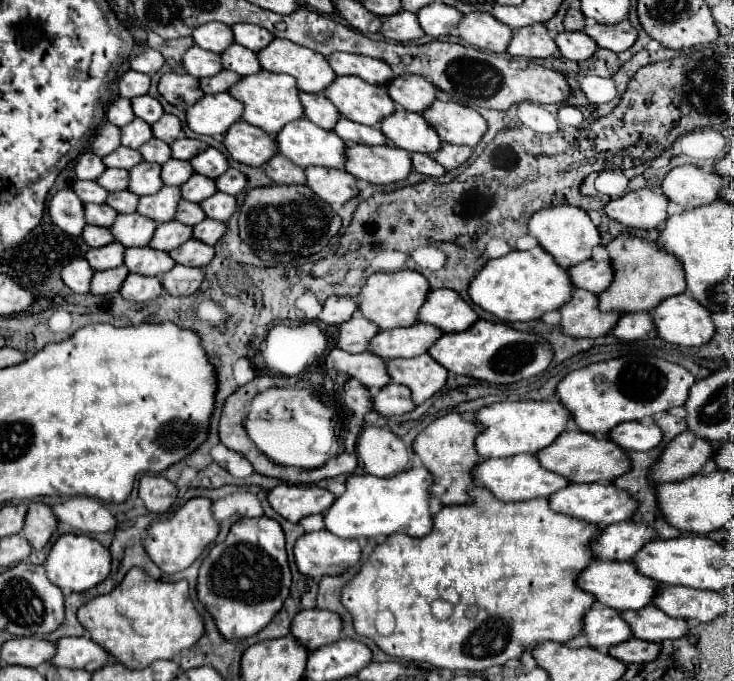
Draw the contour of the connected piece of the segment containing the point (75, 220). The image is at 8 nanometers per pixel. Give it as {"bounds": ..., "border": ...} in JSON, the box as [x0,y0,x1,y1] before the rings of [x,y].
{"bounds":[49,188,85,236],"border":[[[65,188],[53,194],[49,200],[49,218],[55,226],[59,226],[69,236],[79,236],[85,228],[83,218],[83,202],[73,194],[73,190]]]}

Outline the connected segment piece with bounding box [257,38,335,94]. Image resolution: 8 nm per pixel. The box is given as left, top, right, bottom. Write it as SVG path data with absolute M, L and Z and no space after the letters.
M275 38L269 46L257 52L257 58L263 70L293 76L301 92L318 94L335 80L335 72L321 54L289 40Z

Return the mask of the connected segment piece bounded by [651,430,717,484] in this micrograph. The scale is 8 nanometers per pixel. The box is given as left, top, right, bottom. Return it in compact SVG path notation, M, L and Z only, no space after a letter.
M685 430L677 438L673 438L663 450L657 466L653 466L651 478L657 484L677 482L699 474L701 468L713 458L717 446L697 438L691 430Z

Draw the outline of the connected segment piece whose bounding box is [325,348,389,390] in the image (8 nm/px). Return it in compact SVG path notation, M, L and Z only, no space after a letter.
M335 348L325 356L325 368L341 370L351 378L361 380L361 384L371 390L389 384L389 372L385 370L385 360L375 356L373 352L349 354L345 350Z

